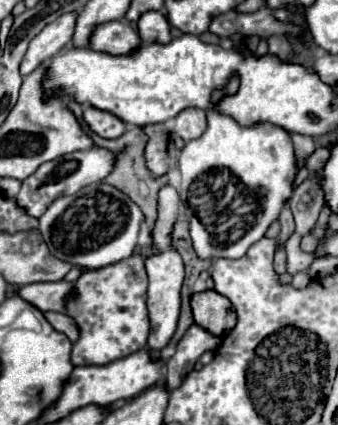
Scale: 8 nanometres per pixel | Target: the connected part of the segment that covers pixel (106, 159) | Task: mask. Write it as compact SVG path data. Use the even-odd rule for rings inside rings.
M89 148L89 150L77 150L71 154L65 154L57 160L45 162L41 164L35 174L31 174L29 178L23 180L21 184L21 192L17 194L17 202L21 208L27 210L27 214L39 218L47 206L59 198L59 196L71 196L75 192L79 192L81 188L93 184L93 182L101 182L105 180L113 170L113 152L109 152L107 148Z

